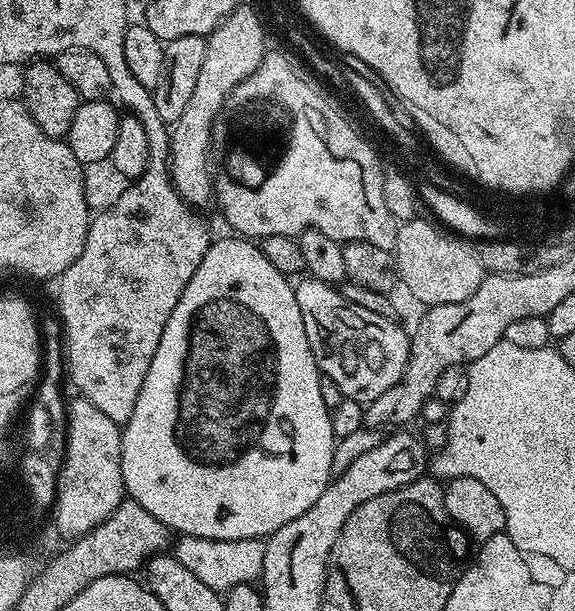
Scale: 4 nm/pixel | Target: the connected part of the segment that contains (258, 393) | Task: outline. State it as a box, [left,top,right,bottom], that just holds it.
[120,237,337,541]

